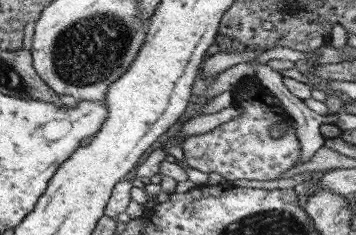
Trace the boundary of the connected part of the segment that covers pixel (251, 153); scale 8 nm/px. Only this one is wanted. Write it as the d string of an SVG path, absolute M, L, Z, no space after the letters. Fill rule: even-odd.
M247 80L239 81L239 86L243 87L239 93L235 90L231 93L230 105L241 108L243 115L237 115L203 135L185 137L181 143L185 162L190 168L207 174L220 174L227 183L245 179L275 180L300 160L300 144L292 118L261 84L249 86ZM271 127L279 127L284 134L279 139L272 139Z

